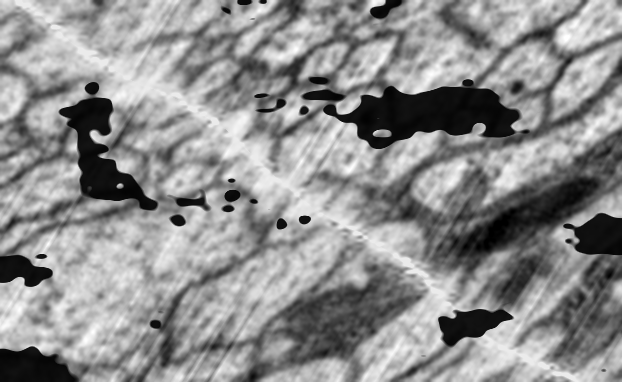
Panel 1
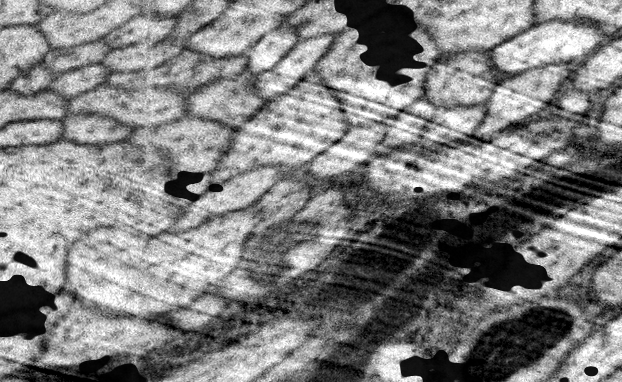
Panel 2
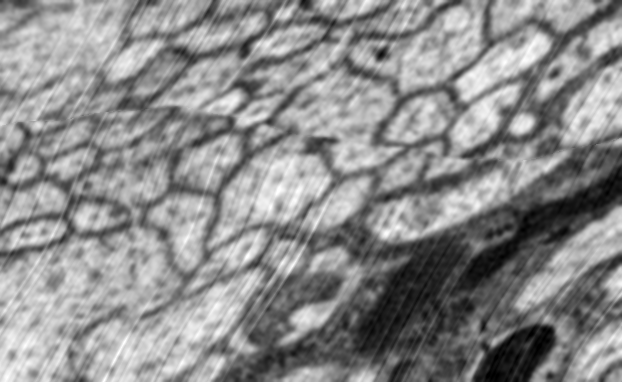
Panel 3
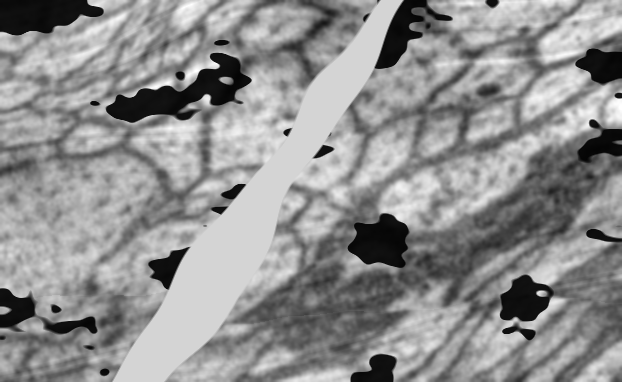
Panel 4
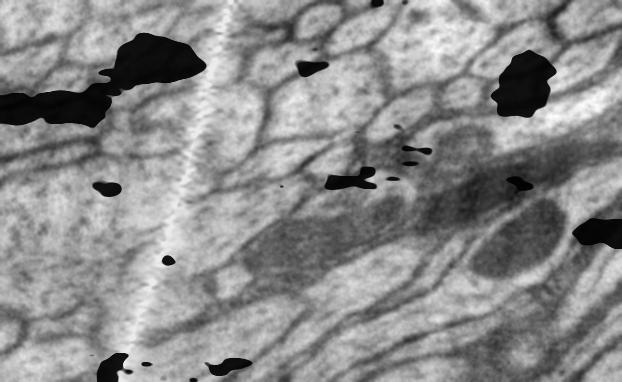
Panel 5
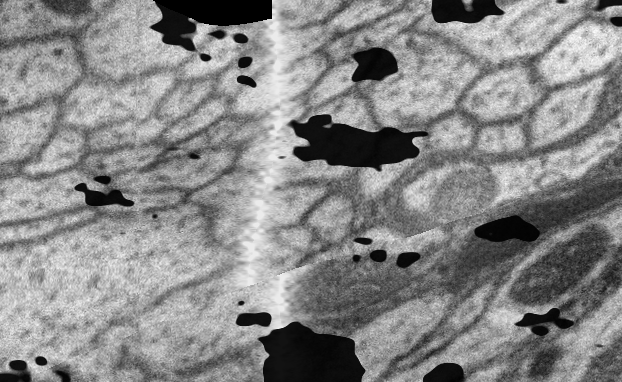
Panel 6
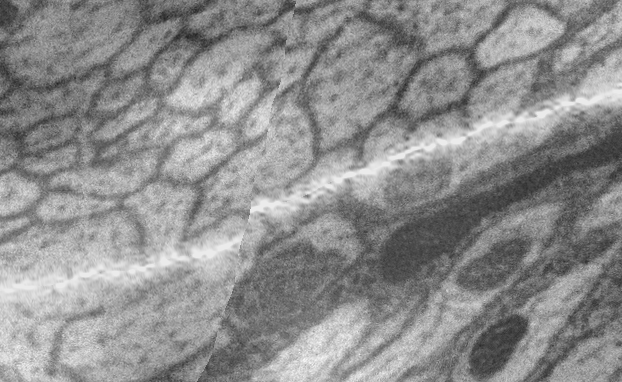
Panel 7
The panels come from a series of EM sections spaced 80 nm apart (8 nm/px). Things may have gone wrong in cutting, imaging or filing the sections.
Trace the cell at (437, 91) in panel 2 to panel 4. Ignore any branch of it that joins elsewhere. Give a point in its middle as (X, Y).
(504, 73)

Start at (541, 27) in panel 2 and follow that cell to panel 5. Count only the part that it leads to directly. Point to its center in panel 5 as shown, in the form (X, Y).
(614, 2)

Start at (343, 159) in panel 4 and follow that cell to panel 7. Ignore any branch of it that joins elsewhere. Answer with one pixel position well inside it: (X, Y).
(276, 147)

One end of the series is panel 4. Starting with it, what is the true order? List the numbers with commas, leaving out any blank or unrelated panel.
4, 1, 5, 6, 7, 3, 2

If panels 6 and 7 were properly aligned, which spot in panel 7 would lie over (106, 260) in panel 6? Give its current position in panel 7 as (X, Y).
(53, 263)

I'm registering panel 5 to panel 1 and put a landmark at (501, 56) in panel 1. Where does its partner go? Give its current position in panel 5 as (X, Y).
(512, 27)

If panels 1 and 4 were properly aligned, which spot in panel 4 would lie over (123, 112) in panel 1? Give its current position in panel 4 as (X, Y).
(29, 85)

